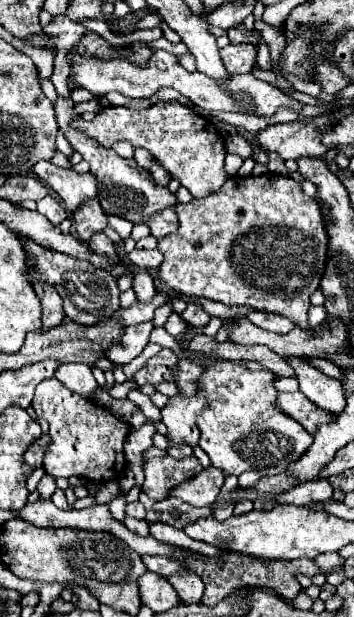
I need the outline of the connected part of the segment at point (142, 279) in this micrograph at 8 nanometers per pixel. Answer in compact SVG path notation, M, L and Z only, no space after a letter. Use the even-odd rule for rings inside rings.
M138 271L138 273L134 275L132 289L134 289L134 293L136 293L136 297L138 297L140 303L148 303L148 301L152 301L152 297L156 295L156 291L154 291L154 281L152 281L152 277L150 277L148 273L144 273L144 271Z

